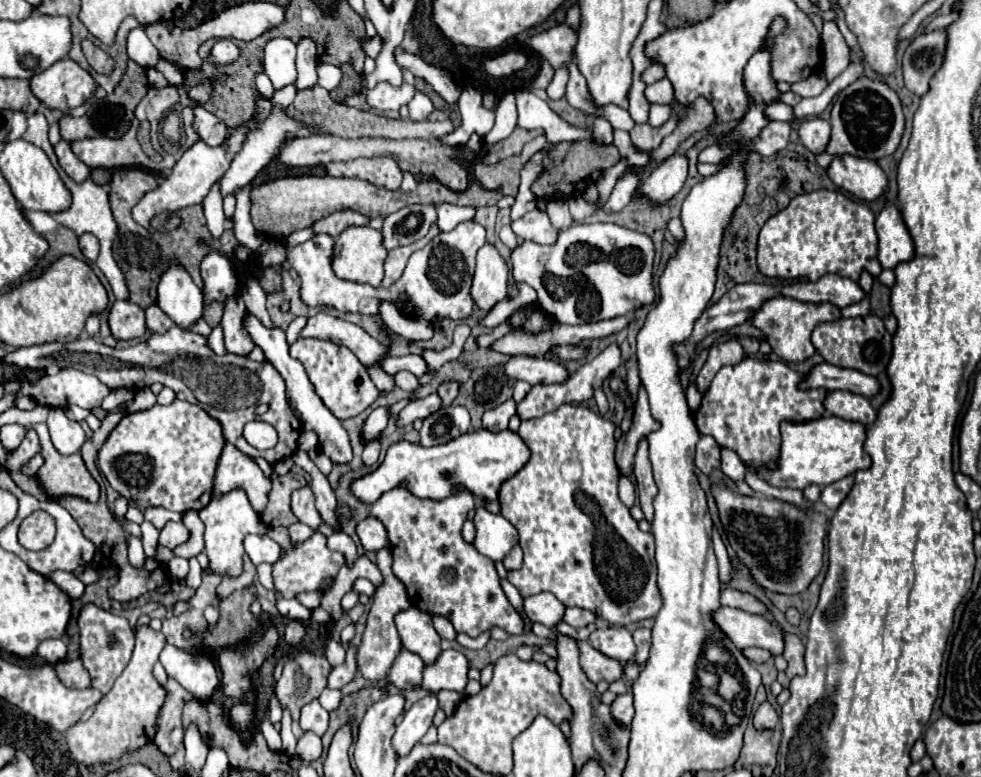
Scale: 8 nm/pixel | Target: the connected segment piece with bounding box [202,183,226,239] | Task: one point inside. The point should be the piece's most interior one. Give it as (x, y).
(212, 204)

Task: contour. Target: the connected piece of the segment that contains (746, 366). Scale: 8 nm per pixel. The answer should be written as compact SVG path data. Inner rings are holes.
M746 357L744 361L740 361L736 365L722 367L716 373L716 377L712 379L706 393L702 395L700 409L694 413L696 427L702 435L712 435L720 447L736 451L746 465L760 465L760 463L772 465L772 461L778 457L778 449L780 449L780 421L784 421L784 419L810 421L810 419L822 417L826 413L826 409L822 405L826 389L800 391L798 389L800 379L802 379L802 375L792 371L786 363L772 361L772 359Z

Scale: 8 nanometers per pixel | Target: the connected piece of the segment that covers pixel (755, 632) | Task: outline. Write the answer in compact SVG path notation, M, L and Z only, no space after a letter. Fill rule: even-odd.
M720 607L716 613L712 613L712 621L716 621L716 625L738 649L762 647L772 655L780 655L784 651L782 631L760 615L752 615L742 609Z

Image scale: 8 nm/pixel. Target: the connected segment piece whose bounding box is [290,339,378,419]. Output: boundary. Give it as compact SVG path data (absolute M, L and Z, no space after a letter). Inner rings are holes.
M298 339L294 345L290 345L290 355L304 365L308 379L316 387L316 393L338 419L356 417L376 401L378 389L368 377L368 371L364 369L364 365L356 359L356 355L350 349L340 347L332 341Z

